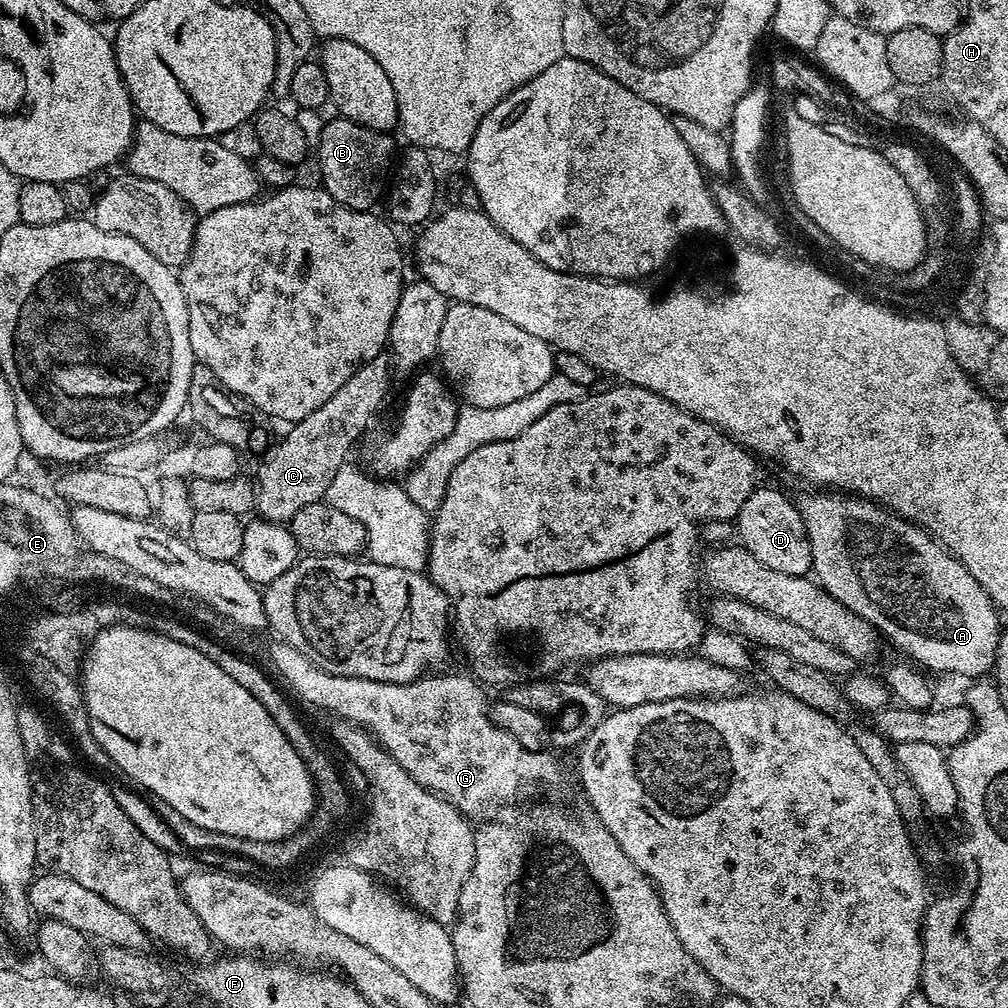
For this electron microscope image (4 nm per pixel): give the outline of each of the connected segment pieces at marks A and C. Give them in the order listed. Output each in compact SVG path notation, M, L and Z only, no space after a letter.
M812 490L809 492L812 492L809 496L804 496L801 500L798 500L798 507L800 516L804 519L806 534L812 551L812 572L824 591L829 592L838 602L842 602L842 606L846 606L854 614L858 614L863 620L874 625L881 637L888 639L889 636L908 655L905 657L911 658L921 669L927 670L929 673L931 673L930 671L953 672L956 676L984 678L995 669L996 651L1002 631L999 620L1001 617L998 615L996 605L988 599L986 590L982 590L982 586L978 586L978 582L974 582L974 574L970 574L970 570L966 570L966 566L962 566L962 562L958 562L958 558L950 555L948 549L940 541L935 540L925 528L913 524L910 520L903 520L901 516L888 511L887 508L881 508L873 500L866 500L864 497L855 494L833 494L828 490Z
M387 355L364 361L354 374L350 374L350 378L346 378L346 382L342 382L342 386L338 386L334 398L322 402L314 414L295 421L289 427L292 429L263 453L264 461L254 475L255 511L263 519L272 524L287 525L302 506L319 504L324 500L326 486L330 486L334 474L345 467L348 451L367 430L372 415L383 406L392 386L392 372L393 361Z

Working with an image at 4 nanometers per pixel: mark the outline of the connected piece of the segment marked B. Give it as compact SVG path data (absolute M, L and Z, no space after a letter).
M341 116L325 121L322 134L316 141L321 185L336 202L347 209L371 211L385 193L398 148L387 132L370 130L360 123Z

